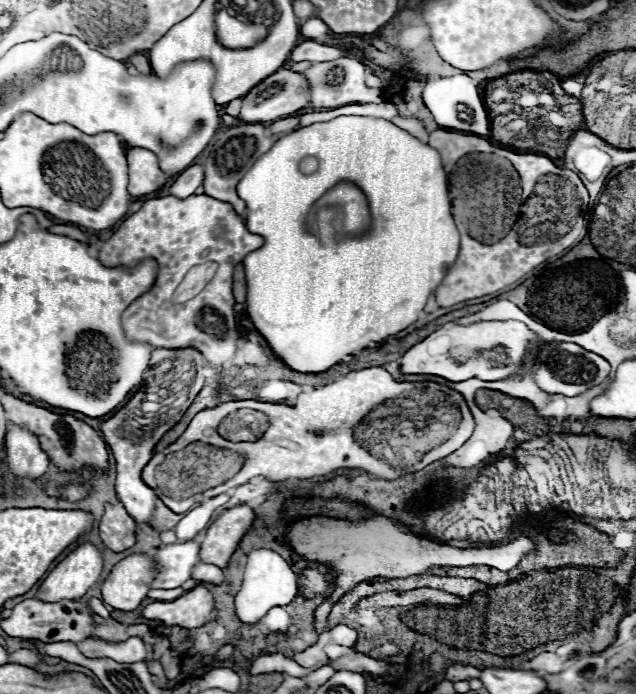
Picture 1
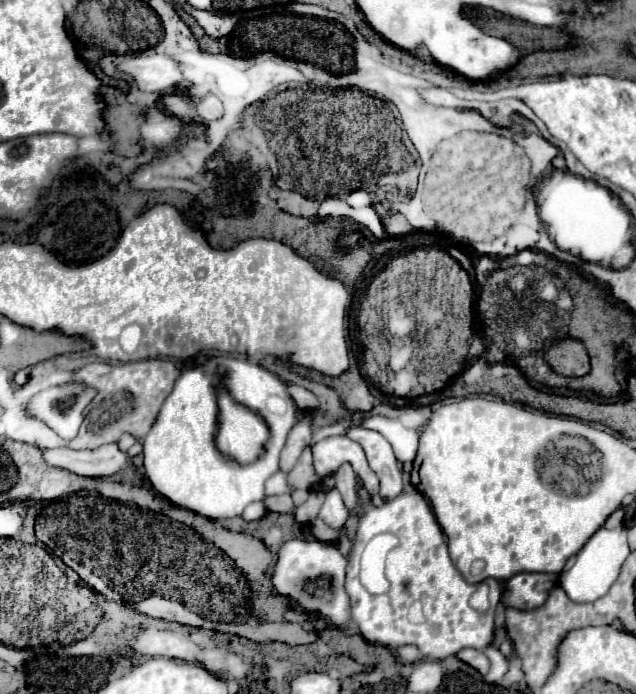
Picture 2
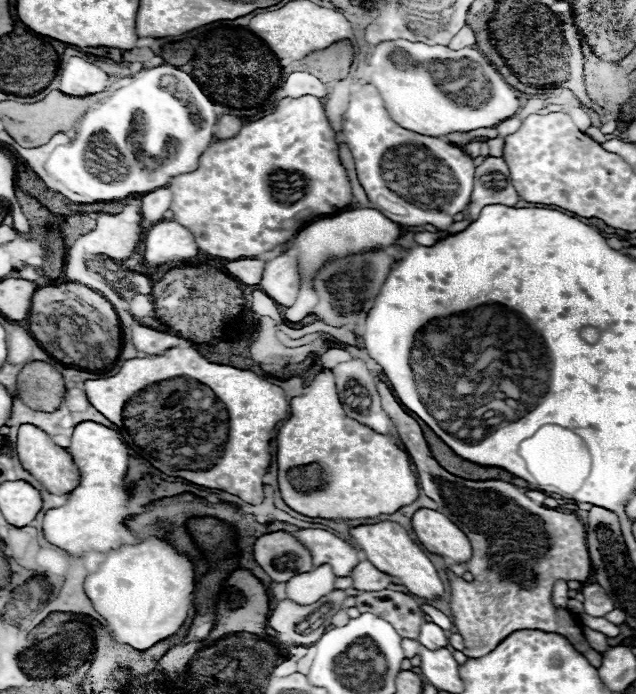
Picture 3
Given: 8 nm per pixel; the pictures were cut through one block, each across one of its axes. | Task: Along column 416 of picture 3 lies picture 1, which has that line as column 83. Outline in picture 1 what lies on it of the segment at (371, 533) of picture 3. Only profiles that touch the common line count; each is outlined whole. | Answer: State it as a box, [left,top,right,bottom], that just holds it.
[38,544,102,600]

